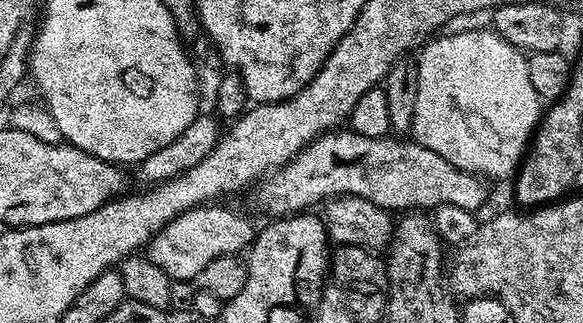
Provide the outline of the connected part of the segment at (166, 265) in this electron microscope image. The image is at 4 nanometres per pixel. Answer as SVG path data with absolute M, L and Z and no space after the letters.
M208 202L182 212L177 218L165 225L152 236L145 248L145 255L152 260L172 280L194 281L213 262L213 258L221 258L239 254L255 239L257 232L239 212L231 208L222 208L222 203Z

